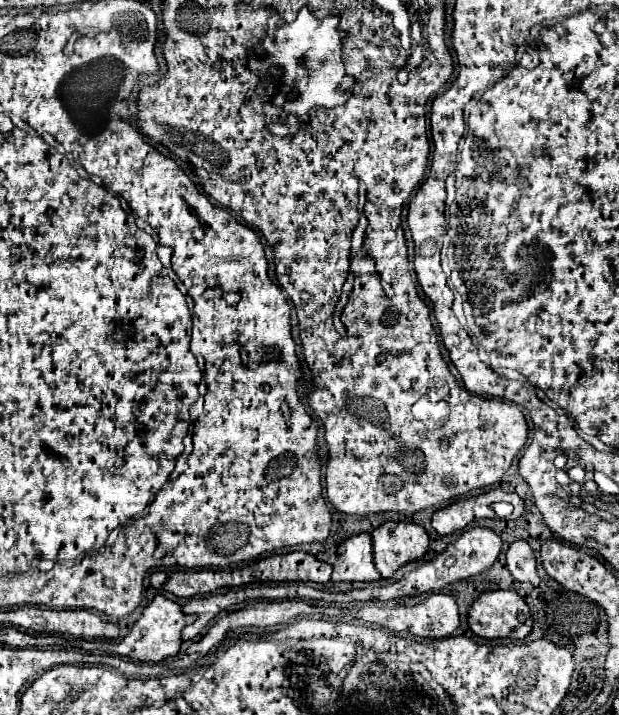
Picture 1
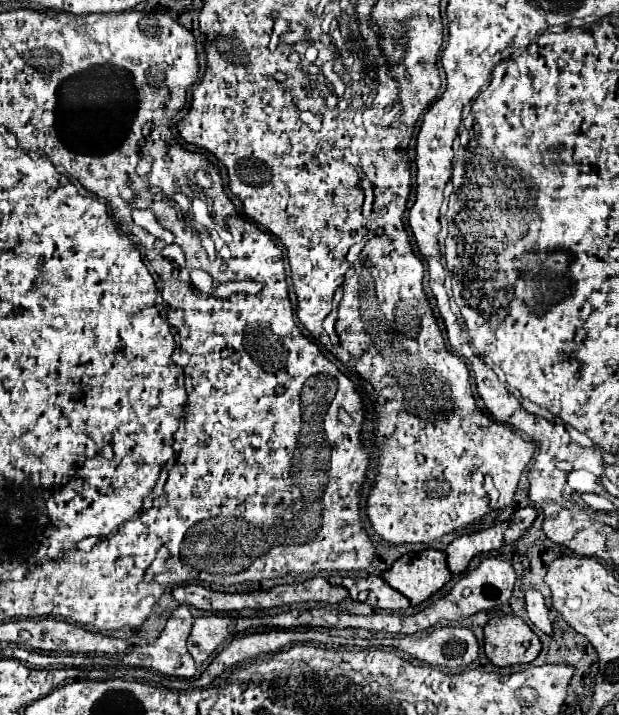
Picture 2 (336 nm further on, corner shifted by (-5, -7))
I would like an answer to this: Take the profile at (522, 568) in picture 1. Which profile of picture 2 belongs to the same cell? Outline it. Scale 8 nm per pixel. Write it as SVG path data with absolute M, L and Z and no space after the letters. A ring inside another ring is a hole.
M536 590L526 592L526 612L530 622L540 628L544 634L552 634L552 622L548 618L548 608L544 606L544 596Z

